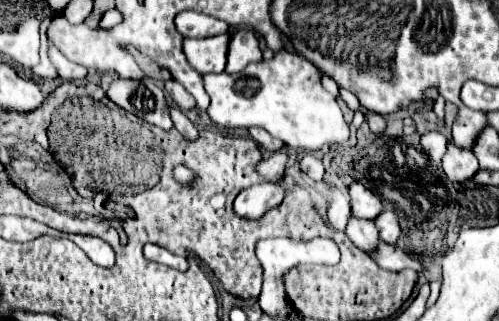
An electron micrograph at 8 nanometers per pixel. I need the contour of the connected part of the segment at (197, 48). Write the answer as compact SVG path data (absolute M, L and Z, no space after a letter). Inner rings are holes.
M228 33L206 37L206 39L184 39L184 55L190 67L202 75L206 73L222 73L226 63L226 47Z

